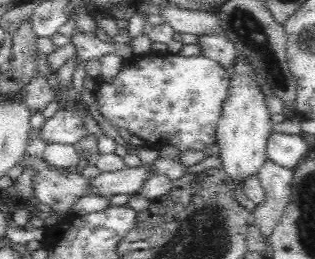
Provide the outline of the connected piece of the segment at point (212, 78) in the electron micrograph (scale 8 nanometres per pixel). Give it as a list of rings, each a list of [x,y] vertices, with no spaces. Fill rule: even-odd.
[[[174,49],[165,50],[164,52],[158,54],[157,56],[144,56],[137,57],[134,63],[131,63],[131,66],[128,68],[122,68],[116,79],[111,84],[99,83],[95,93],[97,99],[99,99],[100,111],[104,118],[107,118],[111,123],[113,123],[116,128],[126,128],[131,133],[135,141],[138,141],[142,144],[154,145],[154,143],[160,143],[160,145],[173,145],[181,151],[186,151],[188,149],[198,149],[206,143],[216,142],[216,132],[218,121],[222,117],[224,111],[224,103],[228,101],[228,93],[230,89],[231,75],[226,72],[226,69],[223,69],[216,61],[205,57],[203,54],[194,55],[194,57],[182,57]]]

